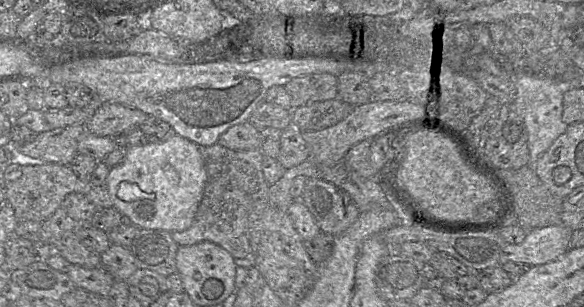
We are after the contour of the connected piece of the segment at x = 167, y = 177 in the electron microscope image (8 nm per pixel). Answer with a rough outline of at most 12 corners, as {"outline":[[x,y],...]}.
{"outline":[[173,133],[128,146],[111,205],[142,229],[192,224],[207,173]]}

